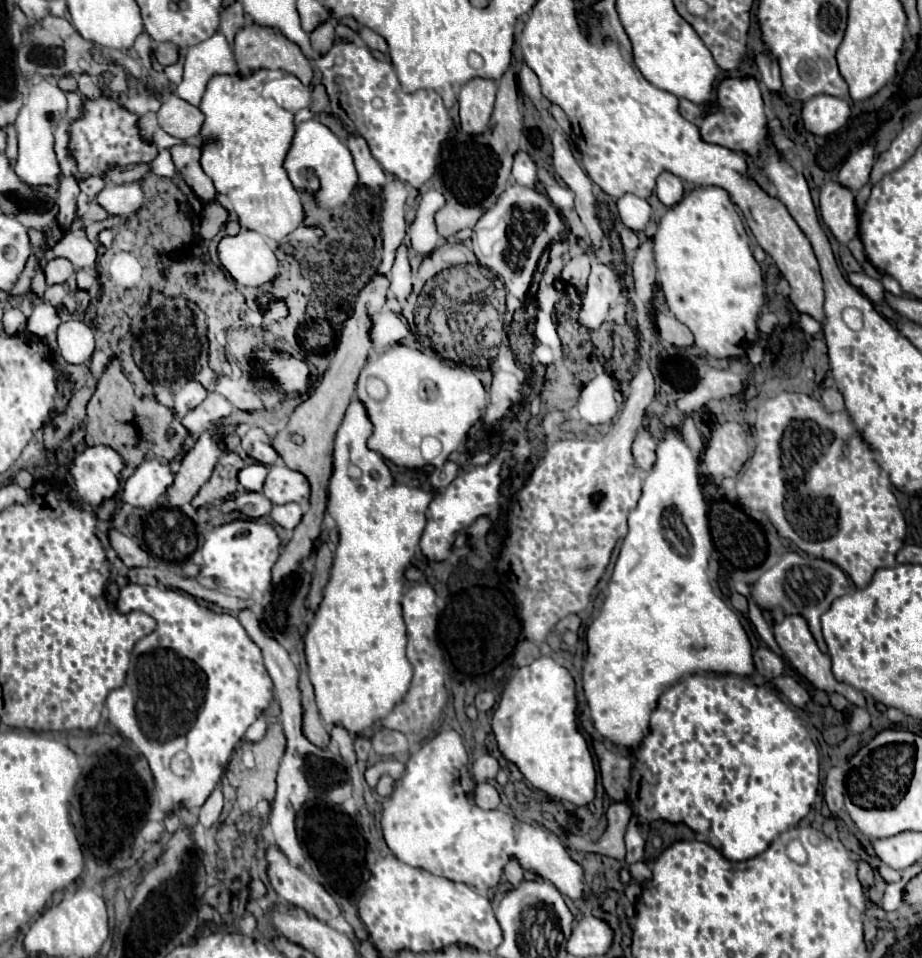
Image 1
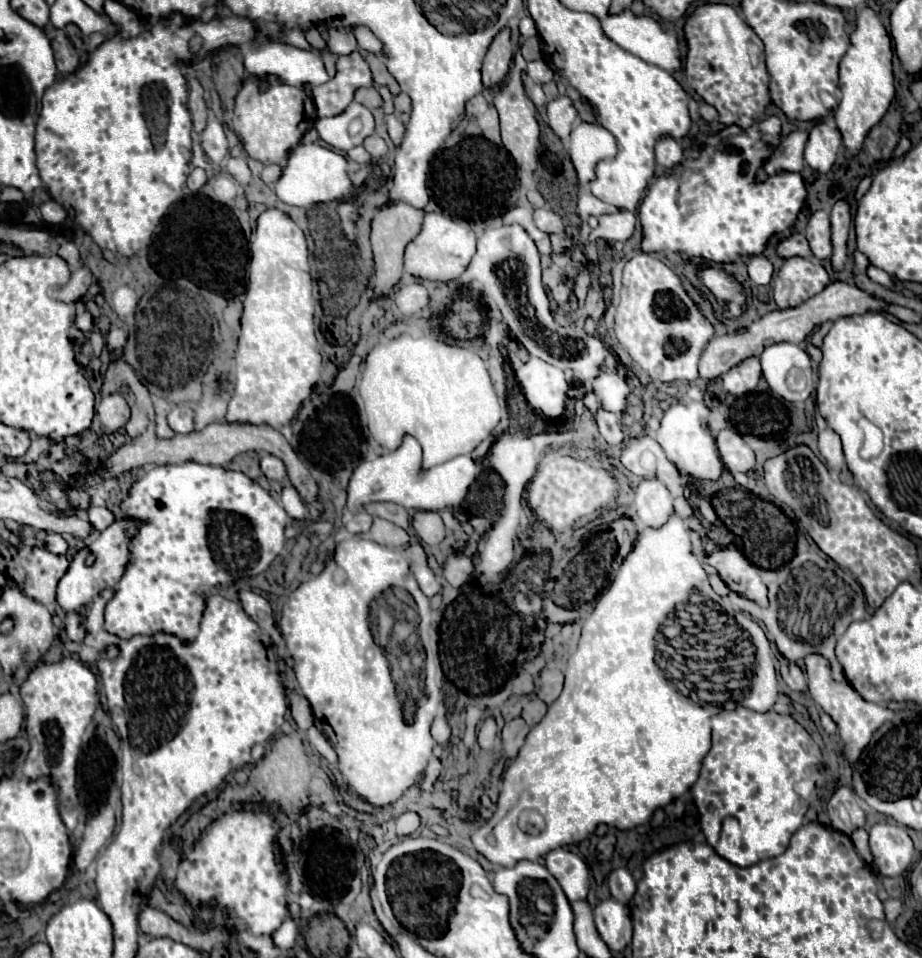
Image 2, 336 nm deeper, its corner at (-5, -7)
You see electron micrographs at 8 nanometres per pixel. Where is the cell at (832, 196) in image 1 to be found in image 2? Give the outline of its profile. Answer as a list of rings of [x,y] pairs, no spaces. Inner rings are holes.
[[[818,210],[810,216],[810,222],[806,226],[806,238],[810,242],[810,250],[816,260],[826,260],[832,254],[830,216],[824,210]]]

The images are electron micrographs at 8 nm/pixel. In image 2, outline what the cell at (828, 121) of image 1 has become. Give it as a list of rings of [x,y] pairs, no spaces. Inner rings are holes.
[[[822,122],[810,130],[810,138],[804,150],[804,160],[812,170],[826,174],[836,160],[840,144],[842,144],[840,132]]]

